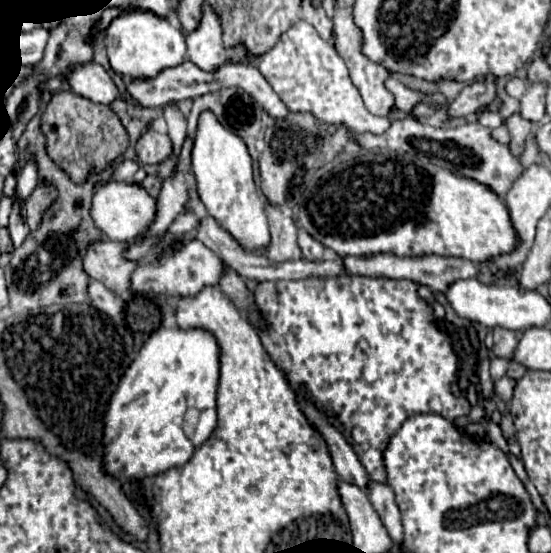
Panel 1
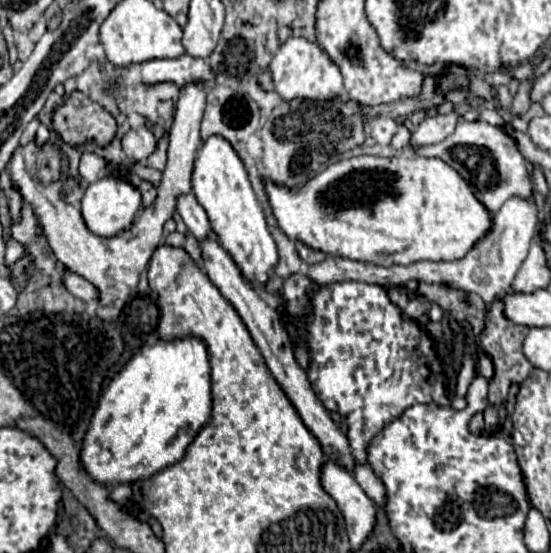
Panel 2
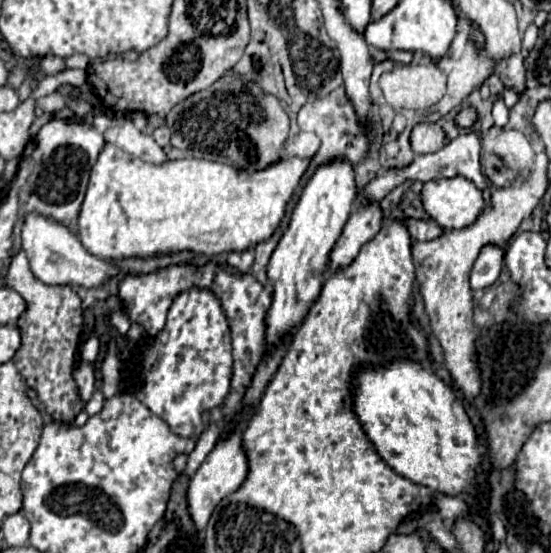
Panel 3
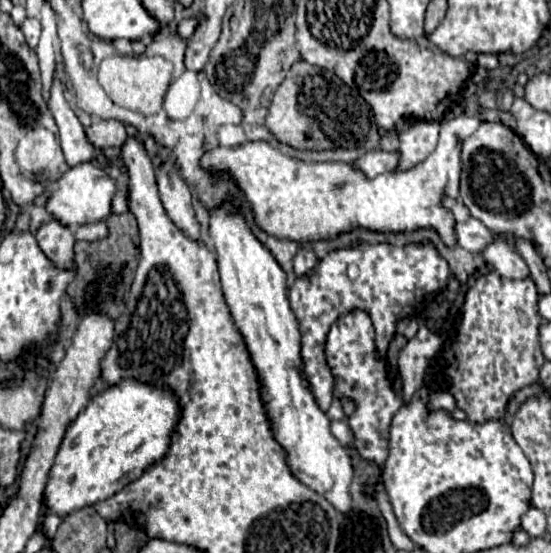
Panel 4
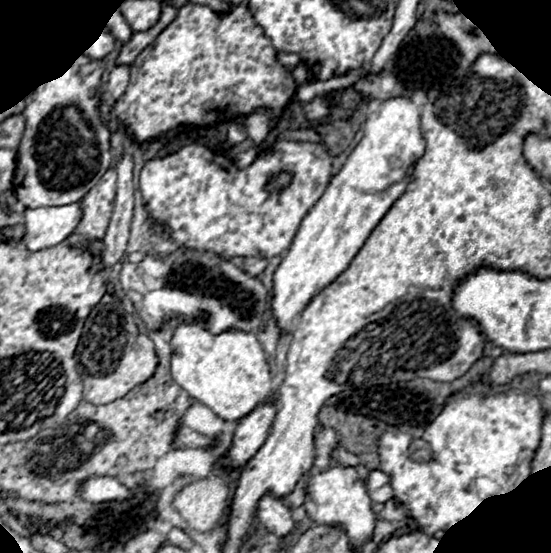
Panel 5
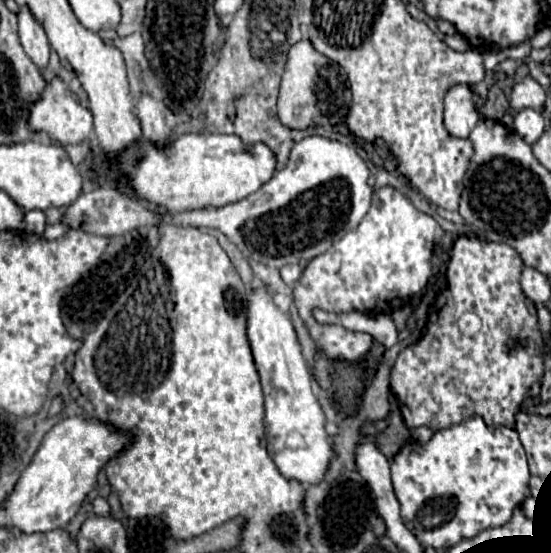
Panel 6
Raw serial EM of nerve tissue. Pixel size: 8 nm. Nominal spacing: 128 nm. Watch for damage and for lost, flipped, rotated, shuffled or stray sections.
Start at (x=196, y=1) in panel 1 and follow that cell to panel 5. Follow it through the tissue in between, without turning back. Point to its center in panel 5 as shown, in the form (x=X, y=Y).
(x=143, y=546)

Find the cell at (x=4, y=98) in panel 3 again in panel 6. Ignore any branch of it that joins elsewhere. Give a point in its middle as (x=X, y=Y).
(x=528, y=93)

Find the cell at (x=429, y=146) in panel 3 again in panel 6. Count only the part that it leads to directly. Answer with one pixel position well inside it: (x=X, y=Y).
(x=56, y=114)

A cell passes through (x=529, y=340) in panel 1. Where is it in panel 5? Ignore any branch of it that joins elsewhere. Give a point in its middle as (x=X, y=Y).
(x=141, y=13)

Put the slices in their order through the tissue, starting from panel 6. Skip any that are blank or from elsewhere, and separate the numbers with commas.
6, 5, 4, 3, 2, 1

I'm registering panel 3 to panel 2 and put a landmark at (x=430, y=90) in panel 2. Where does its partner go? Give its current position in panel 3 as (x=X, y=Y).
(x=120, y=90)

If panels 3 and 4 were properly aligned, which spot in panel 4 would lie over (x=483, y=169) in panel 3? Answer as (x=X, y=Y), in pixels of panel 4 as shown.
(x=67, y=169)

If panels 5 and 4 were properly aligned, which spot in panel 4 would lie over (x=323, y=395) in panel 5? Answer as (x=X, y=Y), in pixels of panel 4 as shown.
(x=153, y=240)

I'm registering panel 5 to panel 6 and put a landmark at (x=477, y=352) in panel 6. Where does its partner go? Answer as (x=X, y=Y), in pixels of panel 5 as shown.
(x=210, y=72)

